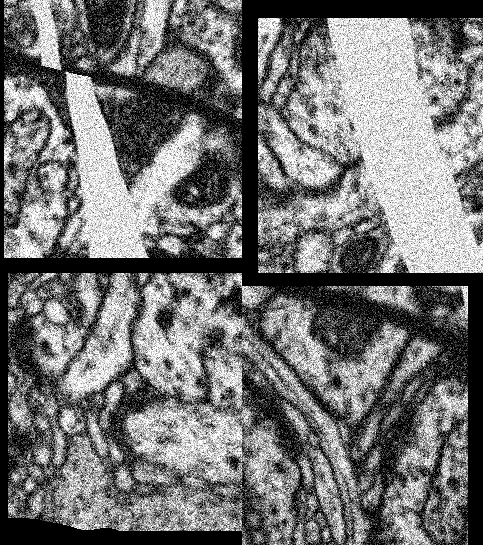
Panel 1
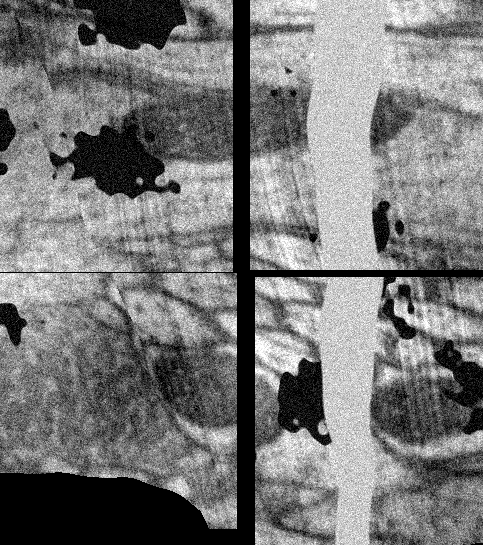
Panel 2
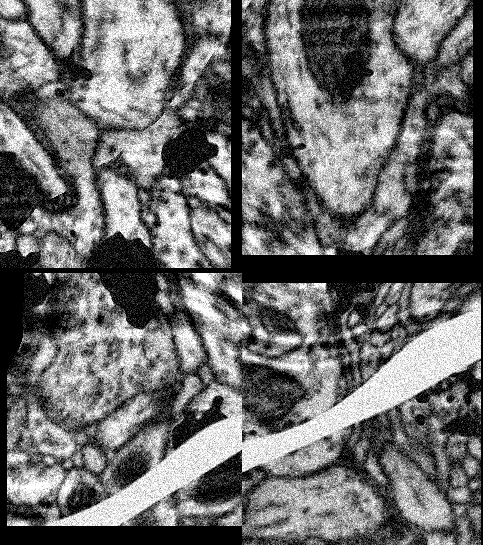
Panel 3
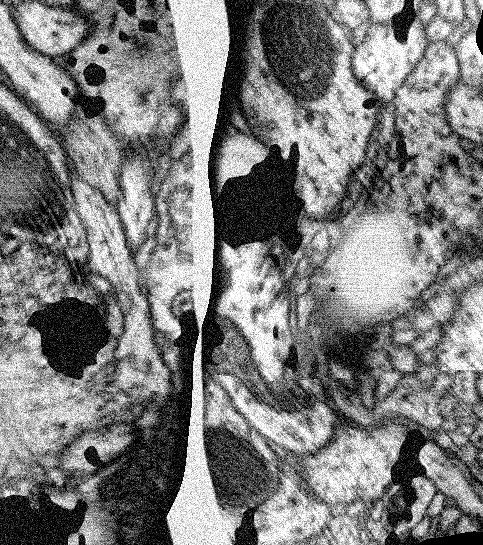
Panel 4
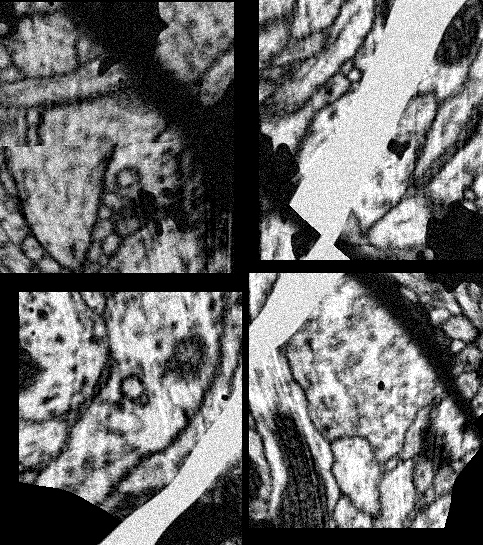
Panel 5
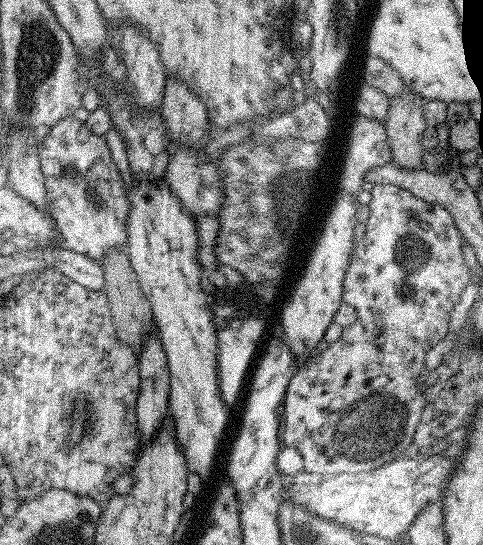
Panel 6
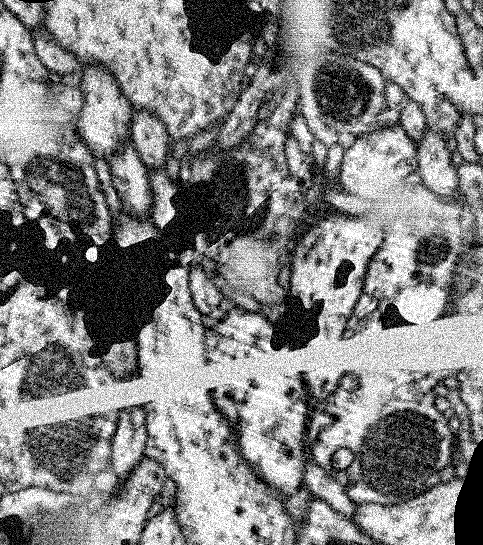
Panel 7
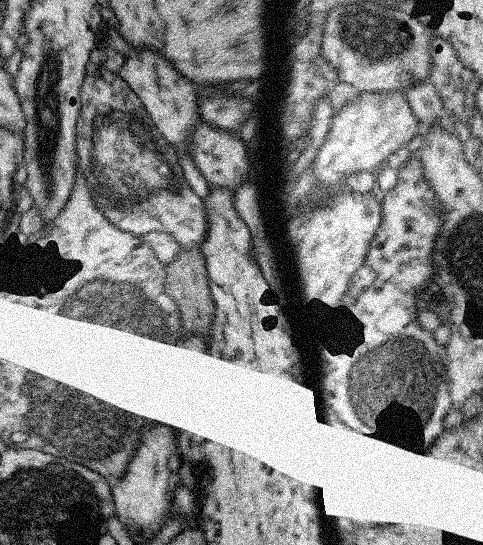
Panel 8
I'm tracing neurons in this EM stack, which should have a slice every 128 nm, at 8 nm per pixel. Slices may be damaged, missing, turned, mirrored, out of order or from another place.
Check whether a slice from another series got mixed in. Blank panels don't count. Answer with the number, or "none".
2

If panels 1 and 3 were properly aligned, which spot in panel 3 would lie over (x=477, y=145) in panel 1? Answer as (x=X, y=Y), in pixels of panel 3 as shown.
(x=54, y=420)

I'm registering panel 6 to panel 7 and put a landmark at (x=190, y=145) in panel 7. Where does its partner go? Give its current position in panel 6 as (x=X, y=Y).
(x=237, y=151)

